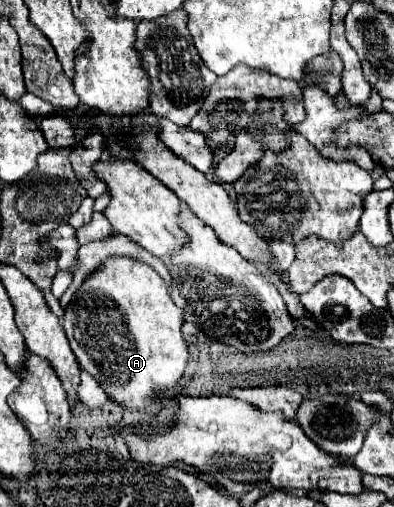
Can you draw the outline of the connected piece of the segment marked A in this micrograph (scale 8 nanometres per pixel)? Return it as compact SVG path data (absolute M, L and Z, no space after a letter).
M108 257L102 261L102 265L92 271L74 293L62 317L62 327L78 363L92 373L92 377L114 401L124 403L132 411L144 411L142 415L156 415L160 401L154 397L160 395L162 389L174 389L184 375L188 347L180 333L182 323L184 311L170 299L164 279L150 265L132 257Z

